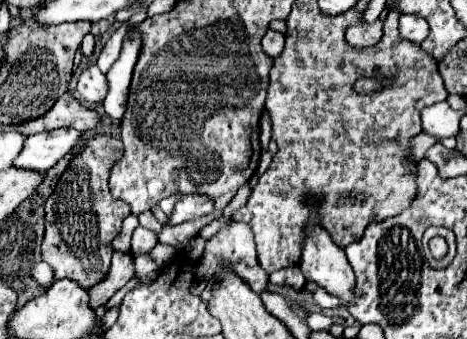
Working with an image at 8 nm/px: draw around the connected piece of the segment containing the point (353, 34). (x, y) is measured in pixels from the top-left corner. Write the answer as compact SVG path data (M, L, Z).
M375 20L373 24L367 24L367 22L357 22L357 24L351 24L347 30L345 30L345 40L353 46L353 48L365 48L365 46L375 46L381 38L381 28L383 28L383 22L381 20Z

